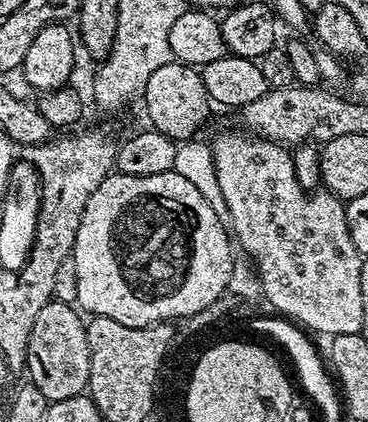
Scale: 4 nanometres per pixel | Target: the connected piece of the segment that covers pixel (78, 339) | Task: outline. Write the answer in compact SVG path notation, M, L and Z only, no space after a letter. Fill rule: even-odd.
M51 300L41 310L40 316L36 316L36 324L32 324L32 336L28 336L25 373L30 374L29 381L40 388L40 392L44 392L51 403L68 400L89 387L90 353L86 322L71 303Z

